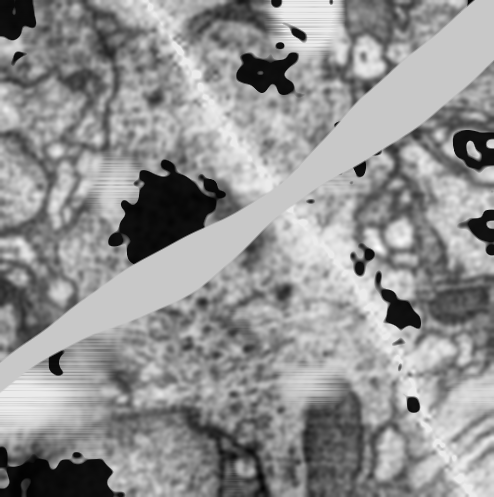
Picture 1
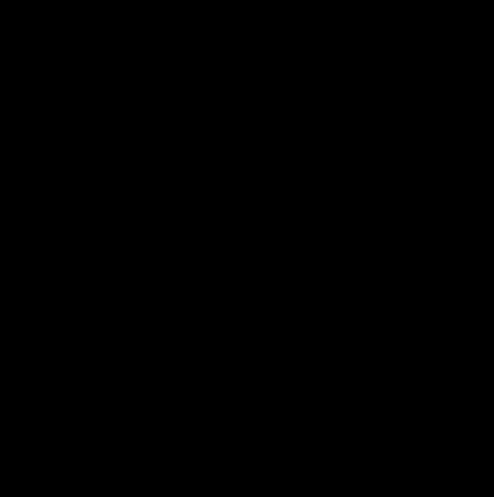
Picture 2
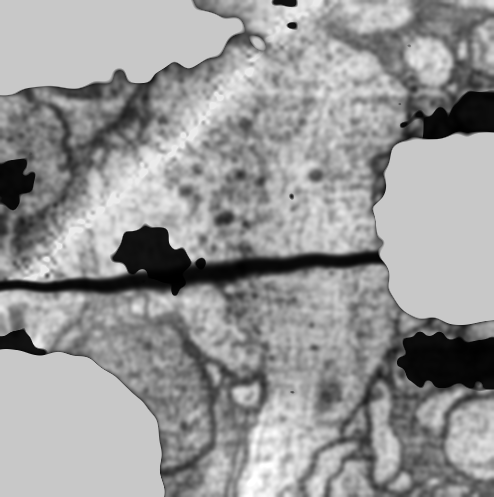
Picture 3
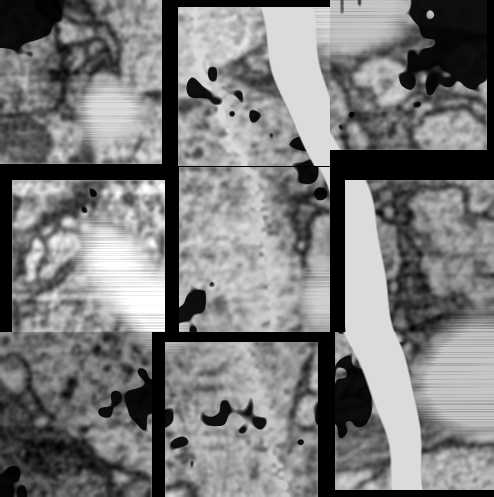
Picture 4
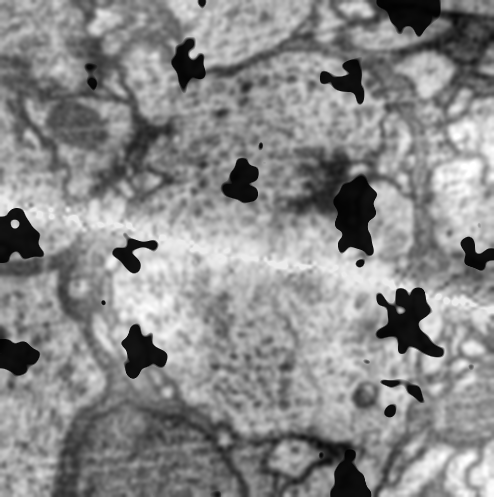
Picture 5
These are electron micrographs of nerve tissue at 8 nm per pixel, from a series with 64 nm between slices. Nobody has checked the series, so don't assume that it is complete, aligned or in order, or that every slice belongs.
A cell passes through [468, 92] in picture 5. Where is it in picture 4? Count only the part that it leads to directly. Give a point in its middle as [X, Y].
[426, 108]

